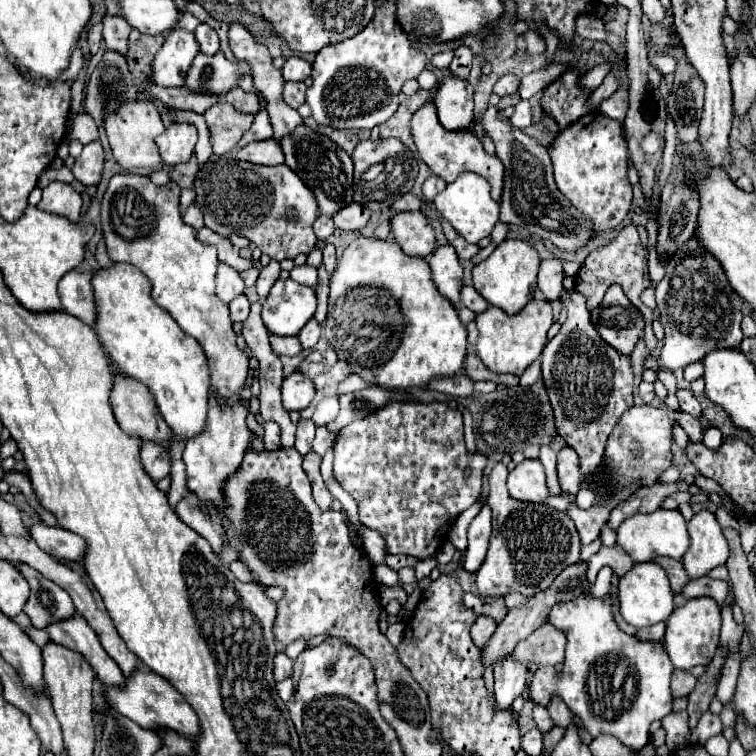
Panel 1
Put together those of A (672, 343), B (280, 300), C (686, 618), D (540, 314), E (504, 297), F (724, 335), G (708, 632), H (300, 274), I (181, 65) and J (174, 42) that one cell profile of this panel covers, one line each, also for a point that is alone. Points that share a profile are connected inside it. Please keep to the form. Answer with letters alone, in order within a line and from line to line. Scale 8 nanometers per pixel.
A F
B
C G
D
E
H
I J

